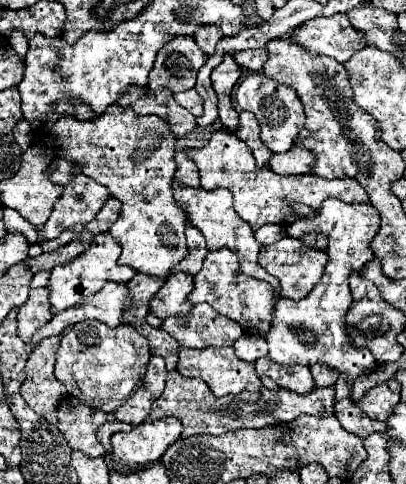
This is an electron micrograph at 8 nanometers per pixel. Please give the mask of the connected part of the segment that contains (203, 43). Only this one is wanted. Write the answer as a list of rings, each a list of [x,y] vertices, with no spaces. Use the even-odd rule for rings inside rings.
[[[201,26],[195,34],[193,34],[195,42],[201,46],[201,50],[205,50],[205,54],[213,54],[215,44],[223,38],[221,30],[217,26]]]

